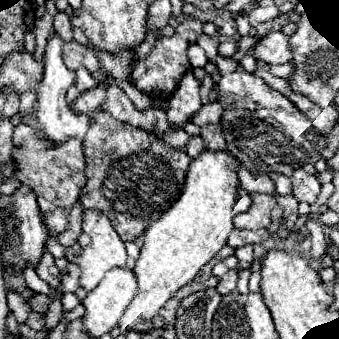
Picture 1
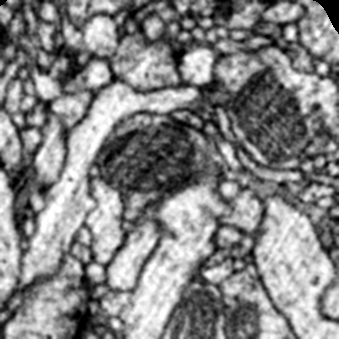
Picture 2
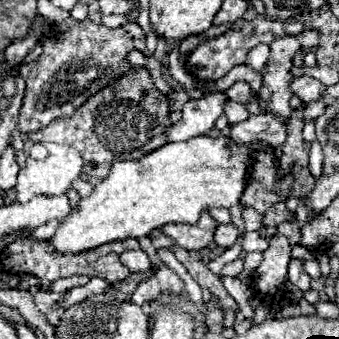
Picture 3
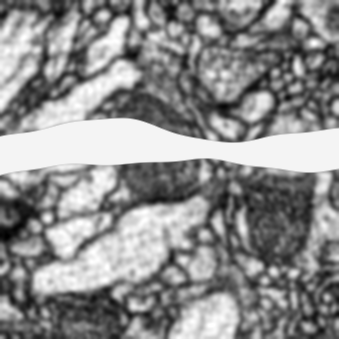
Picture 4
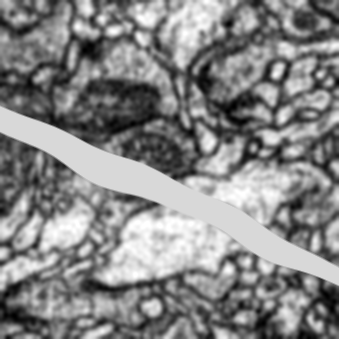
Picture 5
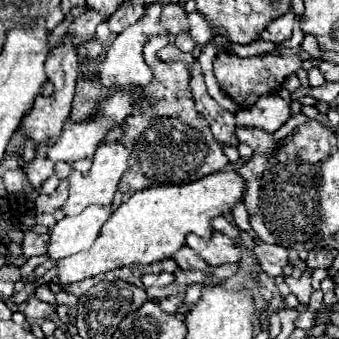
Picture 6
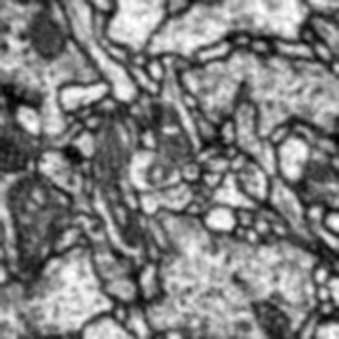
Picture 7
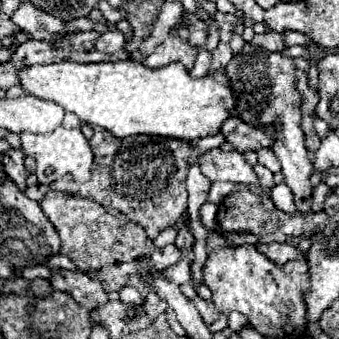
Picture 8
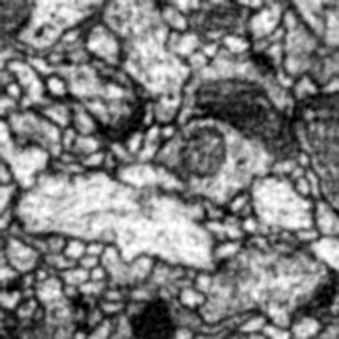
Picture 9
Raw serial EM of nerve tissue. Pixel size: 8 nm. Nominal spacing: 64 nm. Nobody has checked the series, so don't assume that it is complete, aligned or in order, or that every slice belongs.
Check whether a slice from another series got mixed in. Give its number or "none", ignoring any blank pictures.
7

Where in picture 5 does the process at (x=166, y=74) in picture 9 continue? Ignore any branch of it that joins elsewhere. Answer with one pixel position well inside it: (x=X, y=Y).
(x=199, y=10)

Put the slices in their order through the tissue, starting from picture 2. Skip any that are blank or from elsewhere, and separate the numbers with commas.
2, 4, 6, 1, 8, 3, 5, 9

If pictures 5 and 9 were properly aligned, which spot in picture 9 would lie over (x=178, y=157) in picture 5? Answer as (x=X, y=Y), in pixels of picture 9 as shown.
(x=173, y=156)

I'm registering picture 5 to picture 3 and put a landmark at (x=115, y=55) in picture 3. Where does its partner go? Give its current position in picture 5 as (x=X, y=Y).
(x=148, y=80)

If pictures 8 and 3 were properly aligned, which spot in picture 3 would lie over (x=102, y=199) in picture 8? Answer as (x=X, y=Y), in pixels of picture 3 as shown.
(x=81, y=108)

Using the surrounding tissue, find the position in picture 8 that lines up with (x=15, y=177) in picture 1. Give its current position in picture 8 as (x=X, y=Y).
(x=70, y=264)

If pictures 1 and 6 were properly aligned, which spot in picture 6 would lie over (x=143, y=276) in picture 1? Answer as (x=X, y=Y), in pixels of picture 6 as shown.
(x=107, y=233)

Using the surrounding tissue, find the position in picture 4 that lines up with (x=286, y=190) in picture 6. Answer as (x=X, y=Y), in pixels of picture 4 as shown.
(x=270, y=206)

